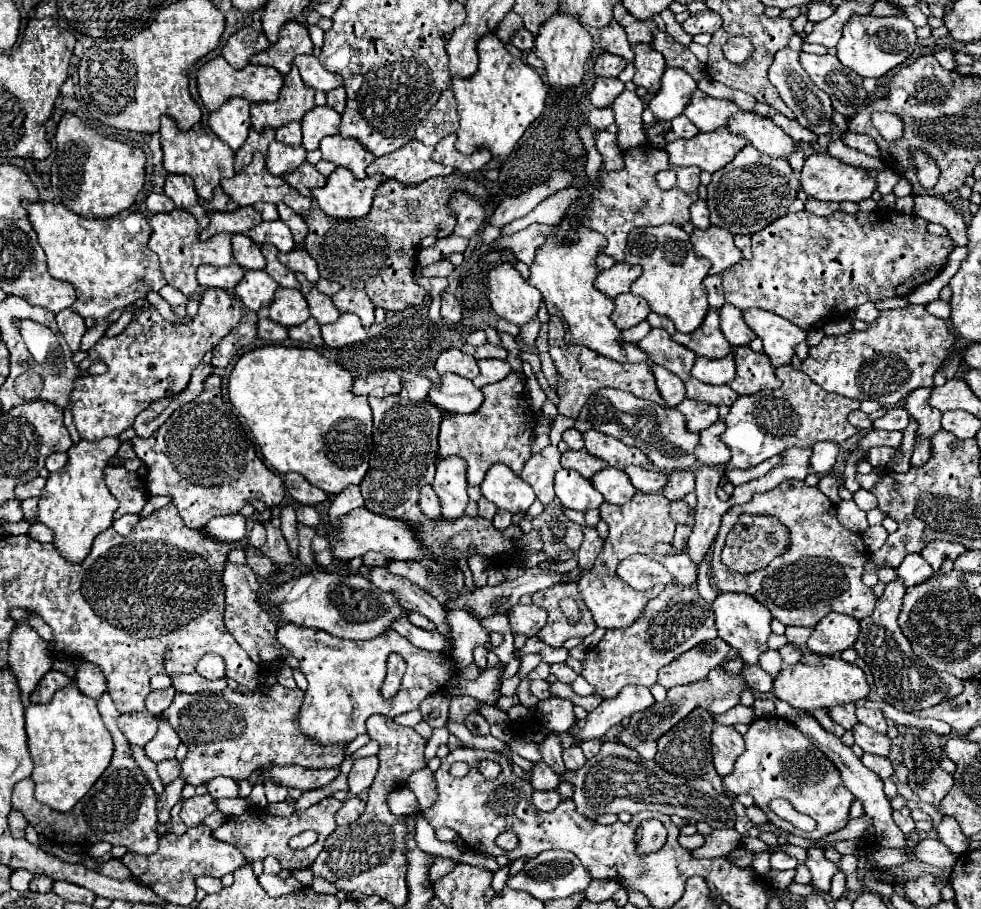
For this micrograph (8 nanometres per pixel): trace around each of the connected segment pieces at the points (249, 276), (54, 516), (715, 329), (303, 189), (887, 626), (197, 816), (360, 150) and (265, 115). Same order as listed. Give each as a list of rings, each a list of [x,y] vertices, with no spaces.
[[[252,270],[246,272],[240,284],[234,288],[234,296],[250,310],[258,312],[260,308],[268,308],[278,284],[264,272],[264,270]]]
[[[102,438],[96,442],[80,440],[80,444],[76,444],[68,450],[70,458],[68,458],[66,466],[62,470],[50,474],[50,478],[46,480],[46,486],[40,494],[38,514],[36,514],[34,522],[40,522],[52,530],[52,534],[54,534],[52,544],[56,546],[60,556],[72,564],[82,562],[90,554],[94,538],[102,530],[108,530],[114,522],[112,516],[118,508],[118,502],[106,488],[102,470],[106,468],[108,460],[112,456],[116,456],[120,444],[122,442],[118,438]]]
[[[710,308],[704,322],[688,334],[676,332],[672,336],[678,344],[690,348],[696,356],[706,356],[706,358],[724,358],[730,354],[728,340],[720,332],[720,322],[718,322],[718,310]]]
[[[304,162],[300,168],[296,168],[294,172],[290,172],[290,174],[284,174],[282,176],[292,188],[296,188],[300,194],[304,194],[304,196],[312,196],[310,192],[312,192],[312,188],[320,188],[320,186],[324,186],[324,182],[326,182],[326,178],[310,164],[310,162]]]
[[[894,580],[892,584],[886,586],[882,598],[876,602],[876,610],[860,620],[860,636],[854,644],[858,656],[870,666],[872,676],[874,676],[874,686],[878,690],[878,696],[892,704],[894,708],[898,706],[936,706],[948,698],[954,698],[962,692],[962,680],[948,674],[948,672],[938,672],[930,668],[924,660],[920,660],[912,648],[906,636],[902,634],[898,626],[898,614],[902,606],[906,590],[900,586],[900,580]]]
[[[210,794],[192,796],[192,798],[184,800],[182,810],[180,810],[180,818],[188,828],[192,828],[192,826],[198,826],[212,812],[216,812],[216,802]]]
[[[340,134],[322,138],[320,152],[324,160],[348,168],[356,178],[364,178],[364,168],[376,158],[356,138],[342,138]]]
[[[292,64],[292,70],[284,76],[284,86],[278,100],[274,102],[256,102],[250,106],[250,120],[254,130],[264,130],[266,126],[276,128],[302,116],[314,108],[314,88],[306,86],[298,74],[298,68]]]

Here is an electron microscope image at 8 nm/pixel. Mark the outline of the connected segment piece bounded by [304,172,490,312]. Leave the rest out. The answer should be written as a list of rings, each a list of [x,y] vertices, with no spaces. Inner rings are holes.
[[[458,172],[430,178],[428,182],[416,186],[404,186],[396,180],[384,180],[376,188],[372,210],[364,218],[336,220],[328,218],[320,208],[312,208],[304,216],[304,222],[308,226],[304,248],[318,262],[322,278],[334,280],[342,286],[364,290],[374,306],[380,306],[388,312],[398,312],[408,306],[422,304],[426,298],[426,290],[412,278],[418,264],[418,246],[420,240],[426,236],[446,238],[454,232],[456,218],[448,208],[448,200],[454,192],[464,192],[480,202],[490,196],[480,182]],[[436,184],[442,188],[442,196],[438,198],[430,196],[432,186]]]

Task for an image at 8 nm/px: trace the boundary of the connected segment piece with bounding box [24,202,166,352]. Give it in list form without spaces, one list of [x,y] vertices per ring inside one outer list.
[[[24,202],[28,218],[38,234],[38,242],[48,258],[48,272],[52,278],[66,280],[76,290],[76,304],[72,310],[80,316],[92,316],[96,326],[86,330],[80,350],[90,350],[102,336],[108,326],[106,318],[114,310],[124,310],[140,298],[146,298],[148,292],[158,292],[166,282],[160,274],[160,264],[156,254],[148,248],[152,226],[140,212],[126,210],[108,220],[88,220],[80,218],[62,204],[52,202]]]

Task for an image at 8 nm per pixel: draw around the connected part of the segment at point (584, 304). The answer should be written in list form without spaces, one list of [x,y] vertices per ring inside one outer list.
[[[580,226],[576,230],[578,242],[560,242],[554,236],[548,238],[548,244],[536,252],[528,282],[542,292],[548,314],[560,316],[564,320],[564,340],[568,344],[586,346],[616,362],[646,362],[648,366],[654,366],[648,362],[648,356],[638,348],[638,344],[620,342],[620,330],[616,330],[614,322],[610,320],[614,302],[604,294],[598,294],[594,288],[594,278],[598,274],[596,256],[604,248],[604,236]]]

